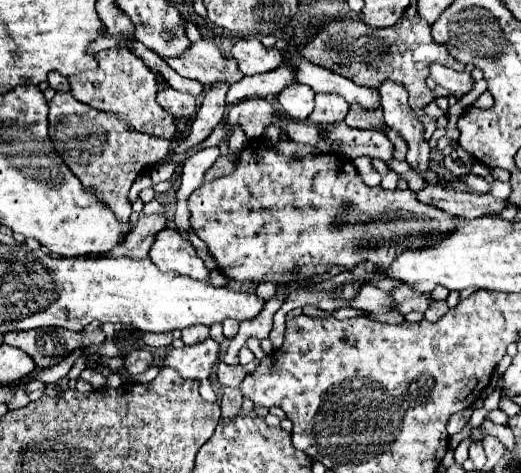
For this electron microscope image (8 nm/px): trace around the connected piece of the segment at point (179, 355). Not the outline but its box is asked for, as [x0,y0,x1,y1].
[164,338,218,380]

